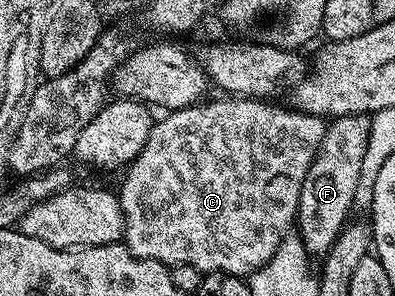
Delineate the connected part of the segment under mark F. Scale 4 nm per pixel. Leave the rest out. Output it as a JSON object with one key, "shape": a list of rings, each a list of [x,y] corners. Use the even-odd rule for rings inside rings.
{"shape":[[[364,114],[337,116],[325,127],[320,151],[306,174],[306,182],[302,182],[296,211],[295,227],[309,257],[323,257],[340,237],[340,229],[345,227],[348,211],[360,192],[360,181],[366,172],[368,142],[373,132],[373,121]]]}

